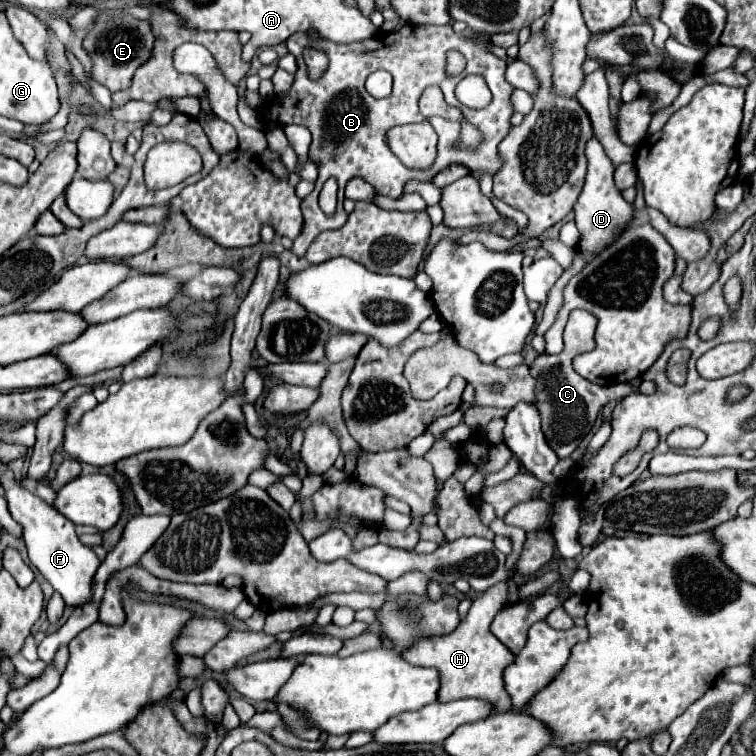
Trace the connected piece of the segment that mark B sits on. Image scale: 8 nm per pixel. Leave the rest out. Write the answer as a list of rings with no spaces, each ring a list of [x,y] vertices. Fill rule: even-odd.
[[[405,24],[397,32],[379,32],[373,38],[367,38],[361,42],[351,42],[351,44],[336,44],[327,38],[313,40],[309,32],[295,32],[295,34],[291,34],[291,38],[287,38],[285,44],[287,44],[287,50],[297,58],[295,80],[287,92],[283,92],[281,96],[275,96],[271,102],[267,102],[263,106],[263,110],[259,112],[259,116],[265,124],[273,124],[273,114],[279,114],[277,116],[279,124],[283,124],[283,126],[285,124],[303,124],[313,134],[313,142],[309,146],[309,156],[319,168],[319,178],[315,182],[315,190],[301,204],[305,226],[303,226],[303,234],[299,234],[299,238],[295,238],[293,248],[291,248],[297,256],[305,256],[307,248],[315,240],[315,234],[319,236],[325,230],[341,228],[347,222],[347,212],[343,210],[341,202],[343,202],[345,184],[351,178],[363,178],[381,196],[401,198],[403,186],[407,184],[407,180],[417,178],[417,180],[429,182],[435,172],[439,172],[451,164],[467,166],[471,170],[473,178],[479,178],[483,172],[487,172],[489,176],[495,176],[499,172],[503,162],[499,158],[497,144],[511,130],[511,122],[509,122],[513,116],[511,94],[515,88],[505,80],[507,60],[497,58],[489,50],[493,44],[491,44],[491,36],[487,32],[479,32],[479,36],[475,40],[471,40],[467,36],[453,32],[451,24],[445,24],[445,26]],[[305,46],[315,46],[329,54],[331,64],[329,64],[327,72],[323,74],[323,78],[317,82],[307,78],[307,66],[305,66],[305,60],[301,54]],[[449,50],[461,52],[467,60],[467,66],[459,76],[449,76],[445,72]],[[375,70],[387,70],[393,76],[393,92],[391,92],[391,96],[381,98],[381,100],[373,98],[365,90],[365,78]],[[467,74],[483,74],[485,76],[485,80],[493,92],[493,100],[487,108],[473,110],[473,108],[463,106],[455,98],[455,86]],[[433,84],[443,90],[449,104],[453,104],[461,110],[465,120],[471,120],[471,124],[475,124],[485,134],[485,140],[483,140],[479,152],[455,152],[451,148],[451,140],[457,140],[457,136],[459,136],[459,128],[461,128],[459,122],[449,122],[445,118],[431,116],[427,120],[439,134],[439,156],[435,158],[433,166],[429,166],[425,170],[411,170],[389,150],[389,146],[385,144],[385,132],[397,124],[423,122],[425,118],[419,112],[417,100],[419,100],[421,92]],[[329,178],[335,178],[339,184],[339,204],[337,204],[335,214],[331,214],[331,216],[323,214],[323,210],[317,204],[317,196],[319,196],[325,180],[329,180]]]

